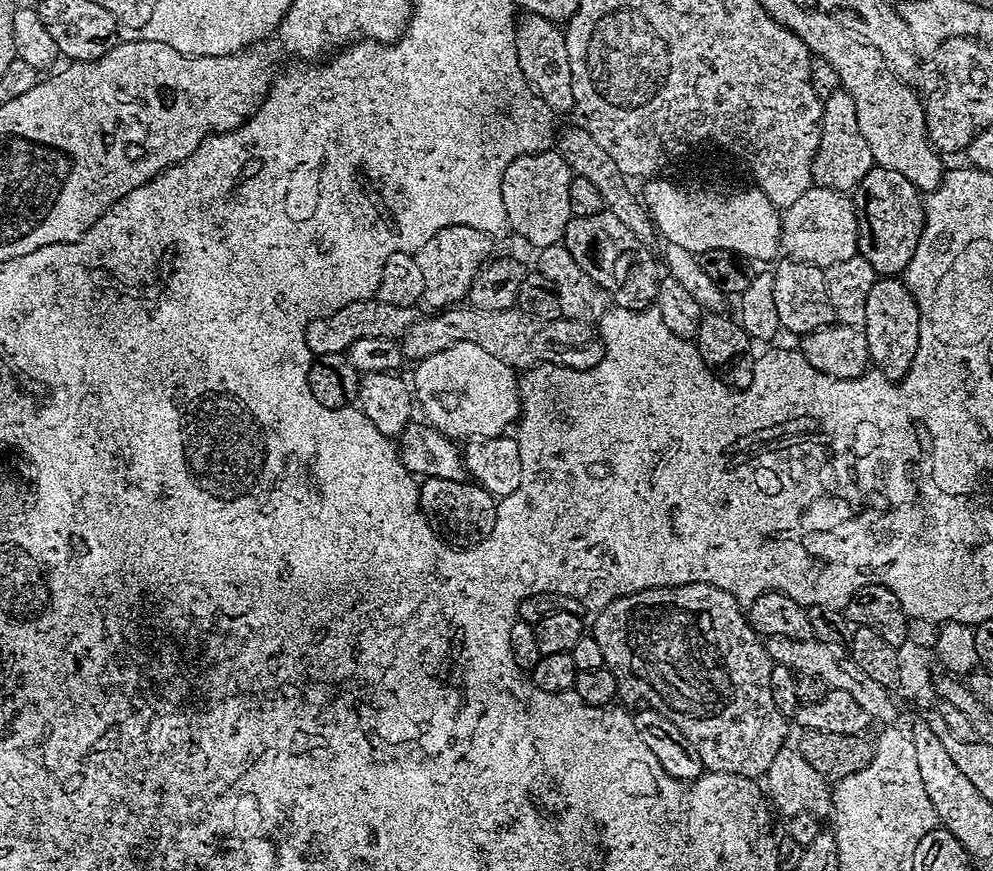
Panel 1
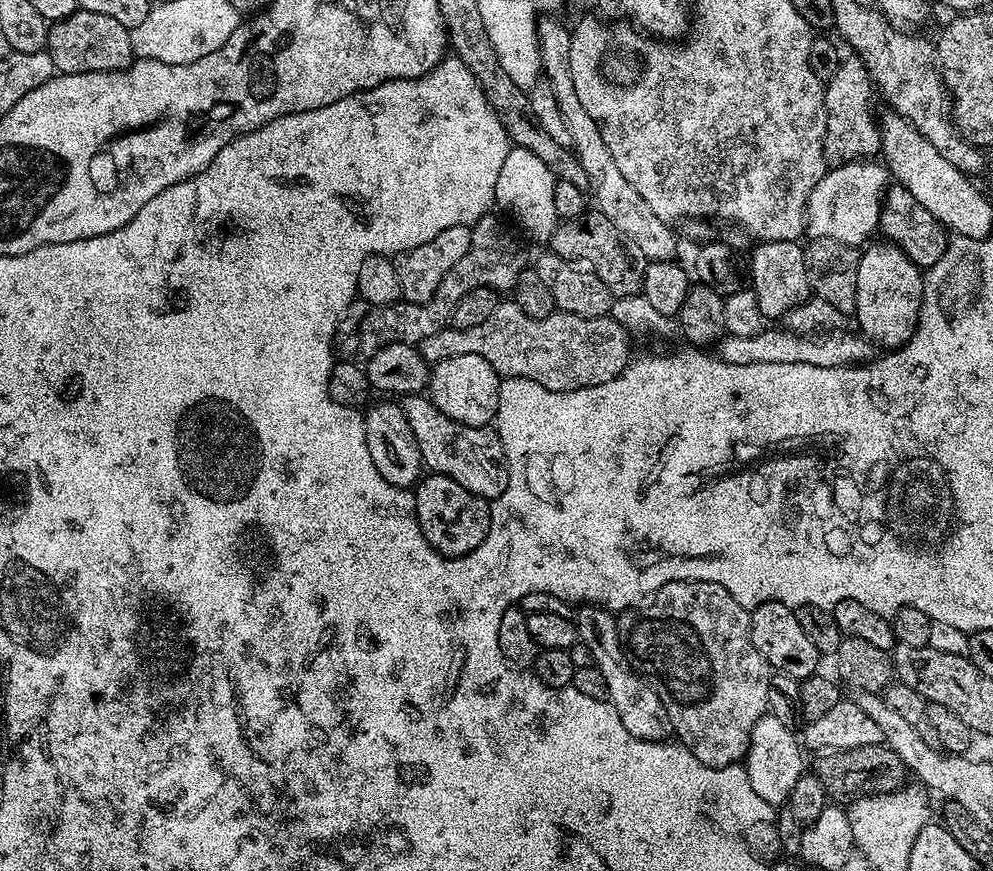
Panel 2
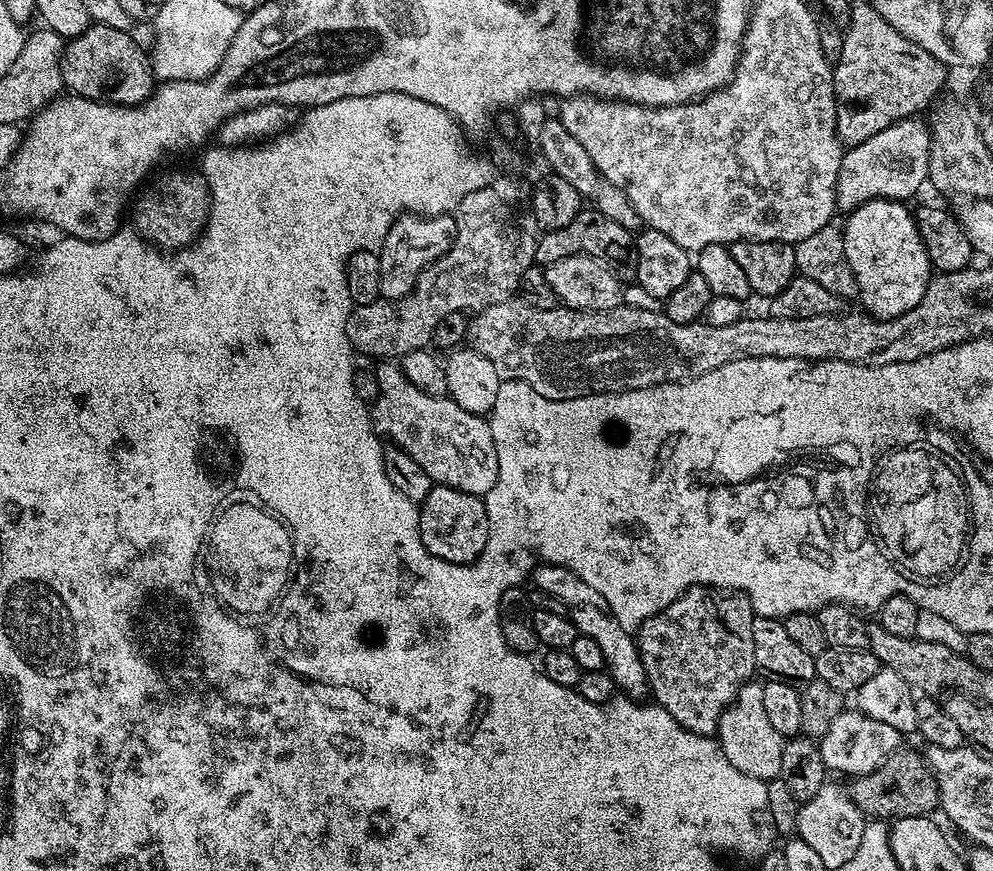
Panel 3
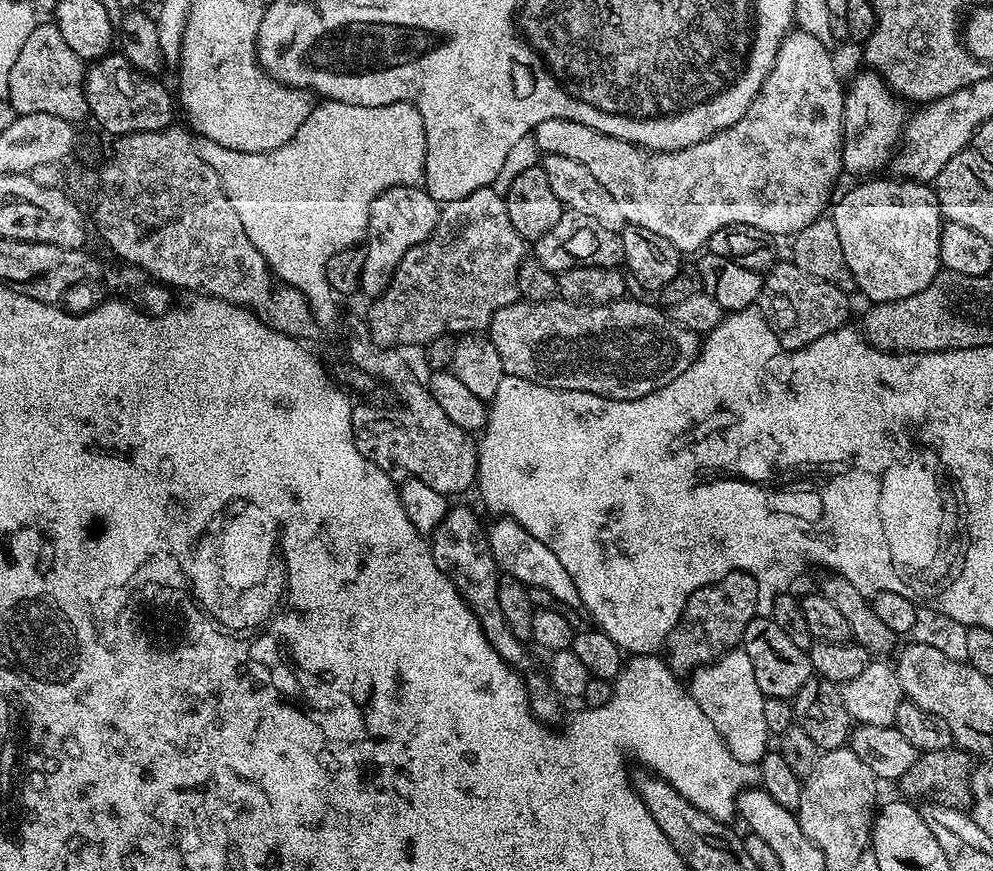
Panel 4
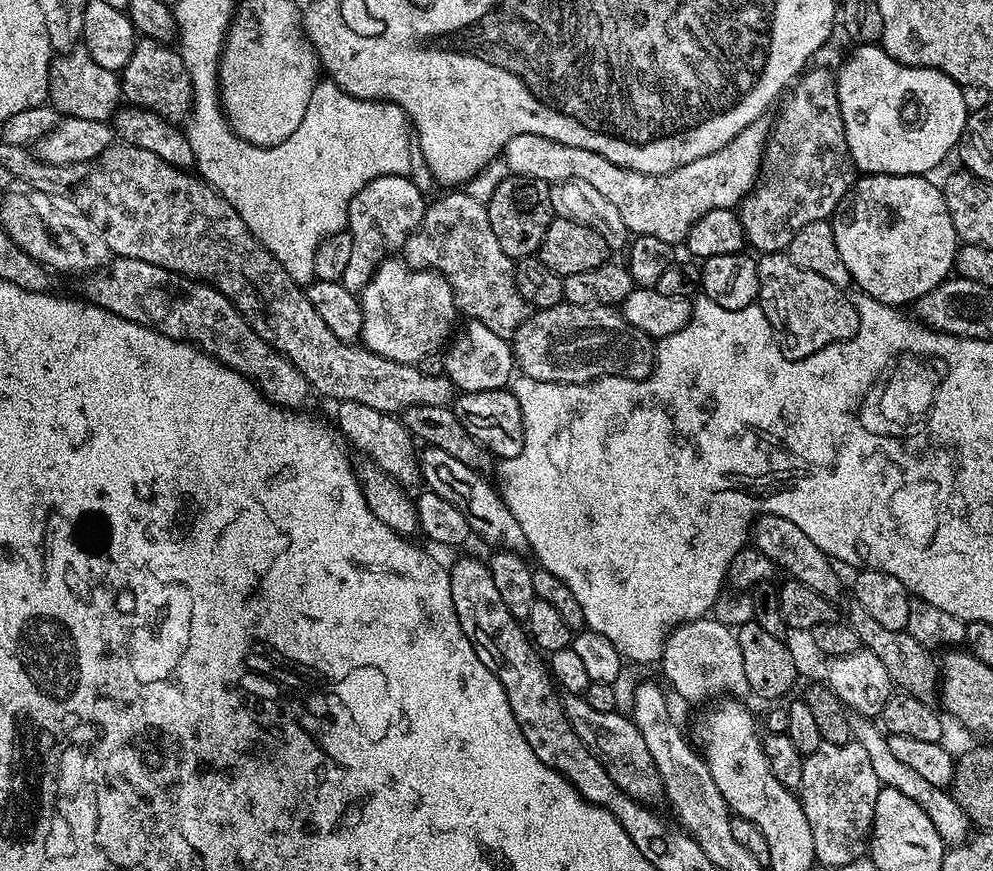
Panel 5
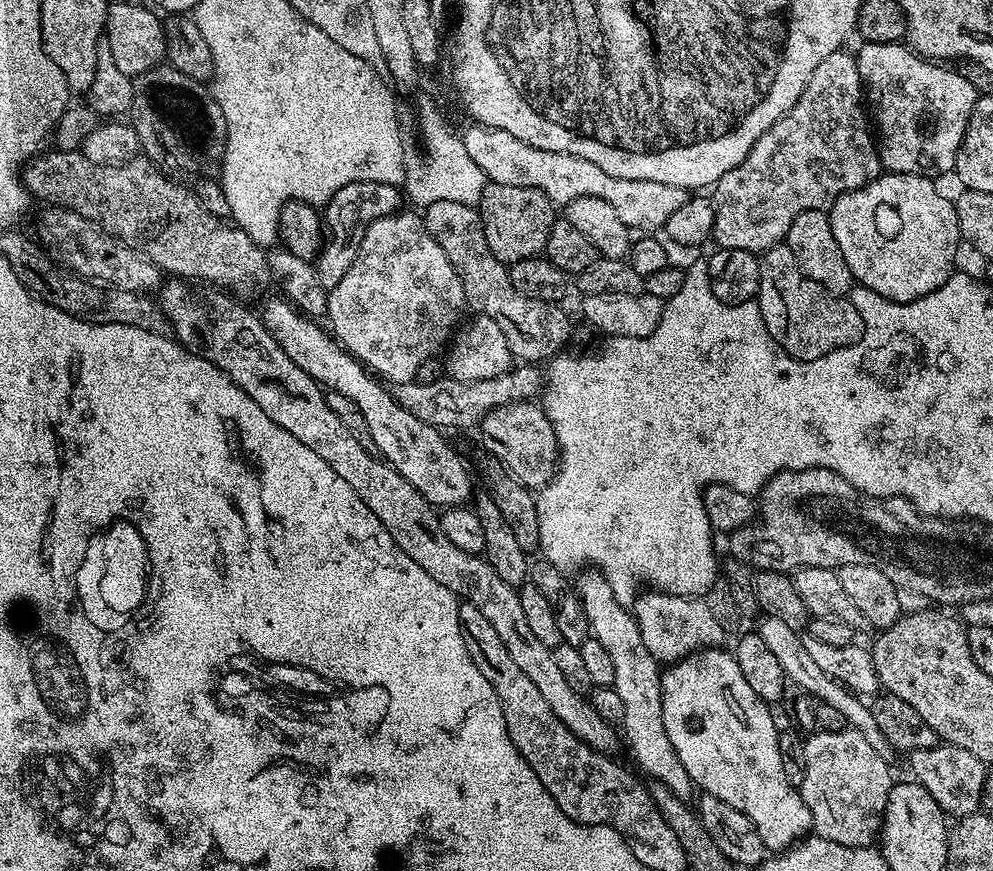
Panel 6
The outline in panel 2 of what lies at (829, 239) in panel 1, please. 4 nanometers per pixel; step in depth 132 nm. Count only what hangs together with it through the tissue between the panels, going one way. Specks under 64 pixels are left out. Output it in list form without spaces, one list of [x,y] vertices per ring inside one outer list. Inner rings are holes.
[[[875,159],[851,160],[849,164],[837,164],[829,167],[824,176],[814,186],[814,190],[808,199],[808,205],[804,211],[806,217],[806,232],[809,237],[830,238],[834,242],[851,244],[853,246],[864,246],[869,243],[868,235],[874,233],[880,226],[880,202],[890,184],[890,173],[883,163]]]

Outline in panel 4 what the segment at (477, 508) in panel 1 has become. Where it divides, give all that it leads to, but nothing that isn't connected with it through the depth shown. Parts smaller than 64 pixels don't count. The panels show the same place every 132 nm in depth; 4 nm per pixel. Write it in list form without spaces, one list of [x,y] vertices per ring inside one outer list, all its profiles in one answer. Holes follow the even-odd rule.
[[[449,507],[446,518],[442,518],[442,522],[432,531],[430,547],[434,567],[442,570],[442,574],[446,574],[450,582],[454,582],[460,597],[478,618],[480,628],[486,634],[492,649],[513,668],[523,669],[523,664],[528,660],[528,652],[524,649],[527,647],[525,641],[510,634],[510,626],[506,626],[506,618],[502,618],[502,606],[498,606],[498,582],[501,573],[490,554],[485,521],[480,521],[472,508]]]

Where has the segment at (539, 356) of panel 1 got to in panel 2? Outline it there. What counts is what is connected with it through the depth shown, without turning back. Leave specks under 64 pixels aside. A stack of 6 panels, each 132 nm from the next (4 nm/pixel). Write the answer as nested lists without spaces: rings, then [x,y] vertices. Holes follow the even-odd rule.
[[[497,303],[494,314],[486,318],[486,322],[478,322],[478,326],[465,328],[447,327],[438,330],[438,334],[430,334],[418,345],[421,354],[430,365],[446,362],[446,358],[462,358],[462,354],[478,354],[478,358],[486,358],[497,376],[507,378],[517,376],[527,380],[537,380],[546,390],[555,392],[573,392],[590,386],[602,386],[602,382],[610,382],[622,374],[622,370],[633,359],[632,344],[628,341],[630,332],[625,325],[616,321],[613,316],[598,318],[582,318],[578,314],[556,311],[546,318],[530,318],[530,314],[522,314],[522,310],[514,303]]]

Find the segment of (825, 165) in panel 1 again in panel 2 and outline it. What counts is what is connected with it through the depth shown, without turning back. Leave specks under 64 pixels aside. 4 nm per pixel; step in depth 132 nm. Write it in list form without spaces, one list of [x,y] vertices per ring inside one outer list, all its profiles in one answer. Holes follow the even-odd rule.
[[[859,58],[841,59],[838,74],[824,84],[826,134],[824,159],[829,165],[849,164],[851,160],[867,160],[877,155],[880,146],[877,113],[872,113],[874,85],[868,68]]]

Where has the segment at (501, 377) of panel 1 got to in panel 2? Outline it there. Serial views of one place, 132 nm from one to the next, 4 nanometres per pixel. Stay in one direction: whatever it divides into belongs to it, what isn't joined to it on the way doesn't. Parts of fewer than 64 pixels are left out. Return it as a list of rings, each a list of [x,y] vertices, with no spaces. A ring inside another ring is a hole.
[[[462,354],[462,358],[446,358],[446,362],[431,365],[426,396],[454,422],[482,427],[495,421],[500,382],[501,377],[497,376],[486,358],[478,358],[478,354]]]

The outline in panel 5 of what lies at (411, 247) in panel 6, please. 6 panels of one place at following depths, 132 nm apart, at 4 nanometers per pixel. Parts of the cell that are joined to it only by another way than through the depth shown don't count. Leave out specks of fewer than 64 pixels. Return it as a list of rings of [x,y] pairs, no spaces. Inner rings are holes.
[[[385,258],[358,297],[364,319],[361,328],[363,347],[394,362],[416,365],[426,358],[426,354],[440,352],[453,335],[452,323],[458,320],[448,277],[431,270],[412,268],[403,258]]]

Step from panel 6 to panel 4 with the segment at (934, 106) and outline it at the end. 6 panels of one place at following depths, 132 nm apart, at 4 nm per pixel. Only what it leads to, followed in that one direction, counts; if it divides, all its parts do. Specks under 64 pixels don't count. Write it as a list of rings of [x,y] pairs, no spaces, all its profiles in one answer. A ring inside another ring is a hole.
[[[863,71],[858,73],[852,81],[847,81],[844,94],[843,171],[853,172],[856,178],[863,177],[865,174],[879,173],[876,171],[883,164],[885,167],[889,163],[894,149],[901,143],[906,123],[906,111],[904,112],[903,108],[905,105],[901,97],[888,87],[888,83],[877,72]]]

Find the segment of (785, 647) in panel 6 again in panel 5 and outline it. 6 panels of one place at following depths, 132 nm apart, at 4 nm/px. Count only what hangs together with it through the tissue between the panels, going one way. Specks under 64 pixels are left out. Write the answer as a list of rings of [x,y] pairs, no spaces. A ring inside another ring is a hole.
[[[856,714],[851,717],[851,721],[855,743],[862,745],[866,754],[870,754],[870,766],[874,766],[874,774],[878,774],[881,785],[885,788],[898,790],[902,794],[906,794],[906,798],[918,802],[918,806],[922,806],[922,810],[926,810],[930,822],[934,822],[934,830],[938,830],[938,834],[943,838],[945,845],[955,846],[963,844],[965,840],[969,839],[974,825],[962,810],[962,806],[958,806],[958,802],[952,797],[951,791],[948,788],[933,786],[927,778],[922,778],[914,770],[907,768],[894,754],[894,750],[890,750],[888,736],[879,727],[877,727],[878,729],[875,728],[872,725],[875,723],[869,717]]]

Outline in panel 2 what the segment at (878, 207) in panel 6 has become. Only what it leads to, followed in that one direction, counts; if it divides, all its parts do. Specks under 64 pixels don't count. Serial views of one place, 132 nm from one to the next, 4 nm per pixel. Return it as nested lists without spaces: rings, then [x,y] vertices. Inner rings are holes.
[[[869,243],[866,250],[860,252],[854,319],[860,323],[859,331],[867,336],[873,345],[880,347],[881,344],[884,350],[895,350],[906,344],[908,339],[916,333],[916,323],[920,320],[920,303],[924,301],[924,272],[905,252],[901,252],[897,244],[879,243]]]

